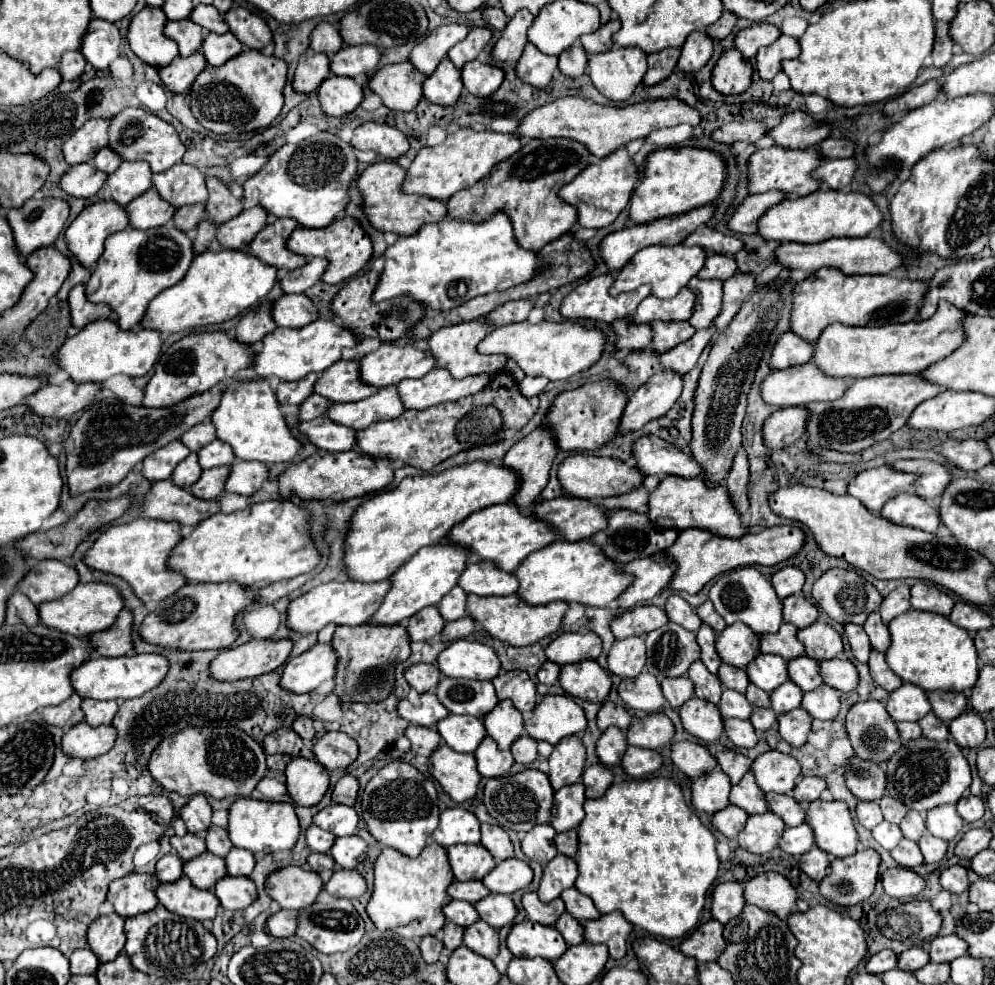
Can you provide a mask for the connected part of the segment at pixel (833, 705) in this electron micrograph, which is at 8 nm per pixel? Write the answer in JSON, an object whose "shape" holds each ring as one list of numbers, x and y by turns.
{"shape":[[819,685,813,691,803,693,801,707,813,717,813,719,833,719,839,713,839,691,829,685]]}

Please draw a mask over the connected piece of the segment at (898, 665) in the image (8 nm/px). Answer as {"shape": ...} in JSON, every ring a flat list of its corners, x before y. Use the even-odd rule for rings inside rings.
{"shape":[[909,609,889,623,891,645,885,651,889,669,923,691,969,691,977,681,977,651,971,635,939,613]]}

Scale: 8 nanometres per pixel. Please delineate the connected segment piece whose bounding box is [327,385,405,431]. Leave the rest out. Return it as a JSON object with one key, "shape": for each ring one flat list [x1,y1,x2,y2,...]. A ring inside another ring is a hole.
{"shape":[[389,385,365,401,335,403,333,407,329,407,327,417,337,421,339,425,361,431,377,421,397,419,397,417,401,417,401,413,405,413,405,407,401,403,399,391,397,391,397,387]]}

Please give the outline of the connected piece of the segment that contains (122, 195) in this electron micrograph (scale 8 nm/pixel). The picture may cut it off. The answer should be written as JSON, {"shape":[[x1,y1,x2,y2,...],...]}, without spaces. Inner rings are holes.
{"shape":[[123,161,119,169,109,175,107,185,111,187,111,195,119,205,129,205,137,195,151,187,151,177,153,173,149,163]]}

